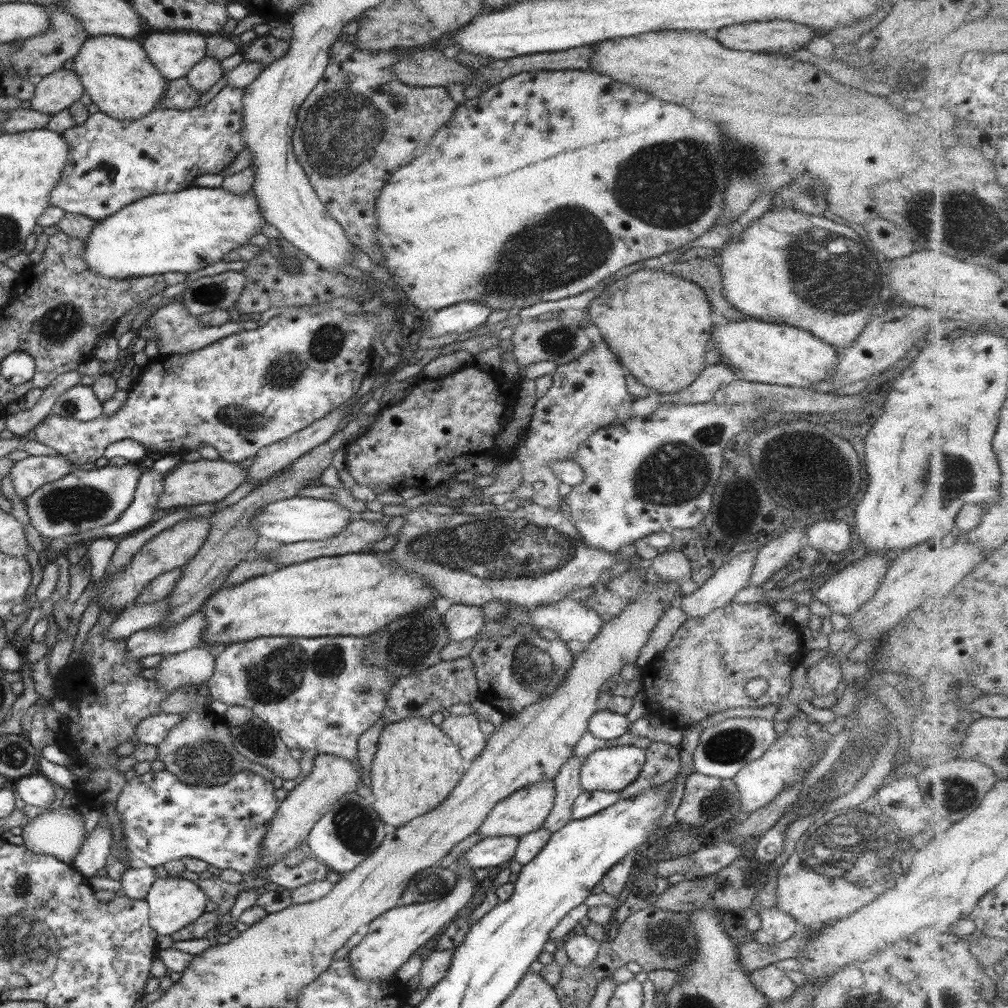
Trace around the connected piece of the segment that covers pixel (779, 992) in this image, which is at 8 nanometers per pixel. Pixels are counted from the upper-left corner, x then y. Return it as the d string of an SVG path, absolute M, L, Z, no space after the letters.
M768 965L754 972L749 972L748 978L751 985L766 996L770 1002L785 1001L797 987L782 969L775 965Z

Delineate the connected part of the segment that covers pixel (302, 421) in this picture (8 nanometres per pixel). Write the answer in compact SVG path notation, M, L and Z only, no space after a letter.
M382 303L380 310L376 311L367 310L362 305L362 313L354 316L344 313L342 310L333 310L332 308L327 308L320 314L314 315L310 313L311 309L313 308L308 306L288 307L283 314L272 318L257 330L243 330L243 332L232 334L206 348L202 348L200 351L186 355L150 358L147 365L141 369L137 380L132 383L132 387L129 389L128 401L124 403L120 411L114 413L114 415L102 414L102 416L96 418L94 421L86 423L50 414L45 422L40 422L40 425L35 426L36 441L53 448L57 454L61 454L75 466L79 467L91 467L98 458L104 456L106 447L109 444L126 439L136 440L136 442L145 446L147 451L164 452L166 455L176 455L179 452L197 450L200 443L206 443L212 445L218 451L220 459L233 463L241 463L246 458L255 456L261 448L292 436L295 432L310 426L310 424L320 420L320 418L326 417L332 410L338 409L347 401L351 401L356 392L358 392L364 377L374 369L373 358L376 355L372 347L374 338L376 338L376 342L378 340L380 342L386 340L388 333L395 326L394 323L400 319L395 308L391 308L387 303Z

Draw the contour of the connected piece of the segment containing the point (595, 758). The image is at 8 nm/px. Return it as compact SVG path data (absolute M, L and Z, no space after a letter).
M638 746L596 750L581 766L580 788L584 792L620 793L638 778L645 762L645 750Z

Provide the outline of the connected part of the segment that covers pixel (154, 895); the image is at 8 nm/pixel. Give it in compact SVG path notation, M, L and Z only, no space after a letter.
M174 876L156 878L146 901L150 907L150 926L164 936L171 936L173 932L178 932L198 920L205 913L207 904L206 894L196 886L195 882Z

